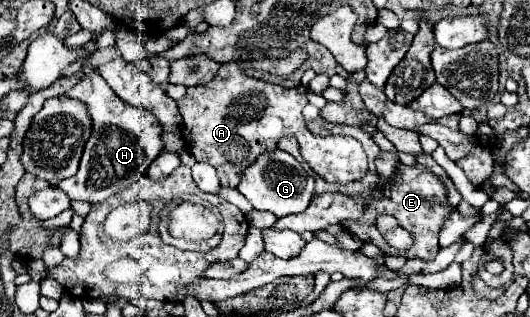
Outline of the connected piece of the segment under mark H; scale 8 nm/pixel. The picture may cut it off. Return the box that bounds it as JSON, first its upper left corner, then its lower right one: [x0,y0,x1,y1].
[56,58,164,204]

